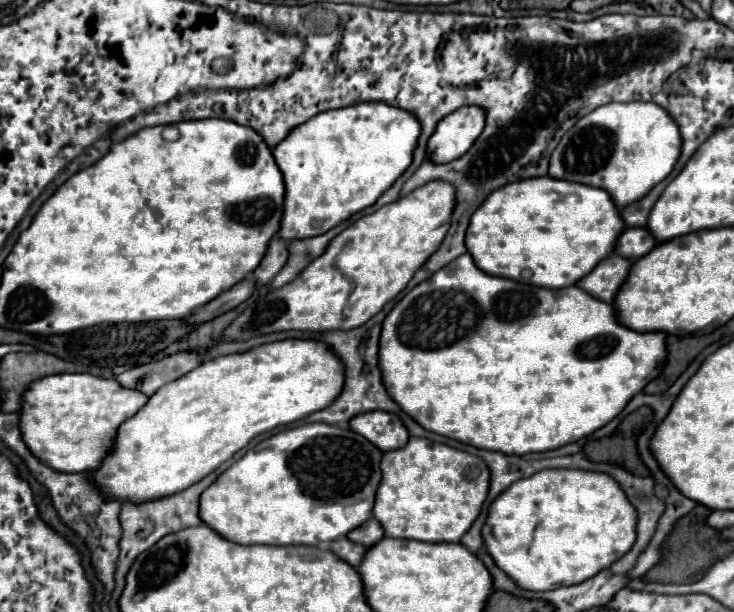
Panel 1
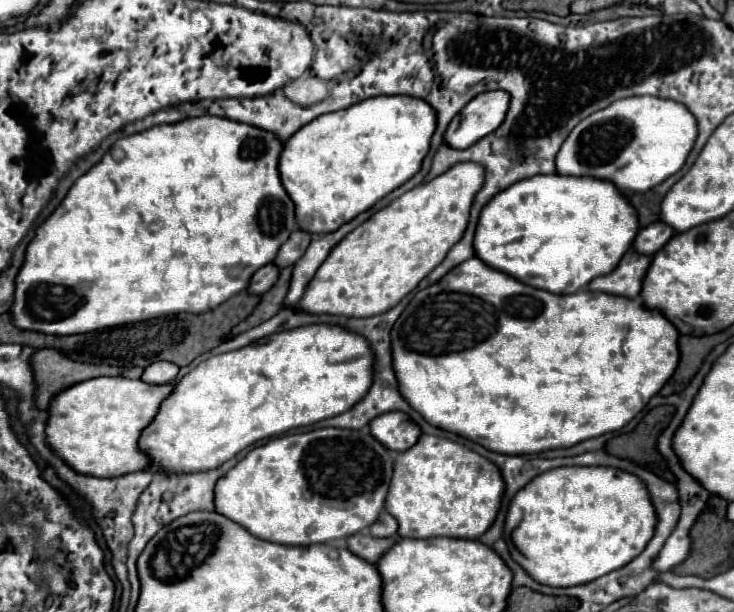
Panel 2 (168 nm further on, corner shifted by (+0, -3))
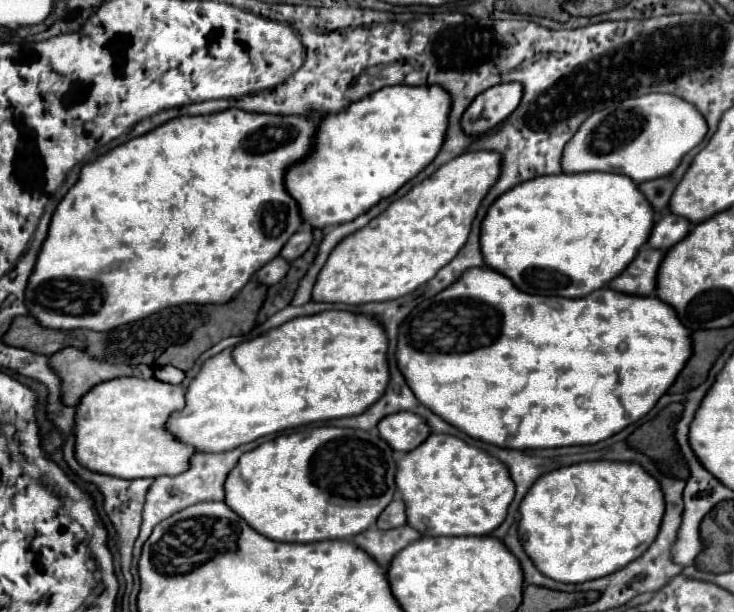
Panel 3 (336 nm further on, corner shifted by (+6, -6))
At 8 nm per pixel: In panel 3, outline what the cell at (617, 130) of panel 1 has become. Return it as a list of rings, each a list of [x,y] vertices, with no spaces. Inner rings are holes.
[[[644,94],[638,98],[628,98],[624,102],[618,102],[610,108],[598,110],[596,114],[588,116],[580,130],[570,138],[568,146],[562,154],[562,172],[612,172],[632,178],[636,184],[644,184],[648,180],[656,180],[662,176],[668,176],[676,170],[680,160],[702,142],[706,136],[708,126],[702,114],[684,102],[678,96],[672,94]]]

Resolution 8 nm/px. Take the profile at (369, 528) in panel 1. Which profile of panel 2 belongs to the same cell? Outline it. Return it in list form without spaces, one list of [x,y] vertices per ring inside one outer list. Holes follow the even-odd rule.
[[[382,511],[378,521],[370,527],[370,535],[376,537],[392,537],[396,531],[398,531],[398,521],[388,511]]]

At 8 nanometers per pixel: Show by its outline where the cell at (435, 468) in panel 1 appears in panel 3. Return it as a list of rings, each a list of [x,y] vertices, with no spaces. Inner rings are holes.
[[[430,434],[416,450],[404,454],[396,466],[396,488],[406,504],[408,526],[416,528],[422,536],[486,536],[504,522],[508,504],[514,498],[514,482],[508,468],[456,436]]]

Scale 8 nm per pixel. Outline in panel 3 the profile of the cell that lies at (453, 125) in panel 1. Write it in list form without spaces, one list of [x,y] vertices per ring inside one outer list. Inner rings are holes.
[[[518,82],[498,84],[488,92],[474,98],[474,102],[462,114],[462,130],[468,136],[482,136],[504,122],[520,104],[522,86]]]

